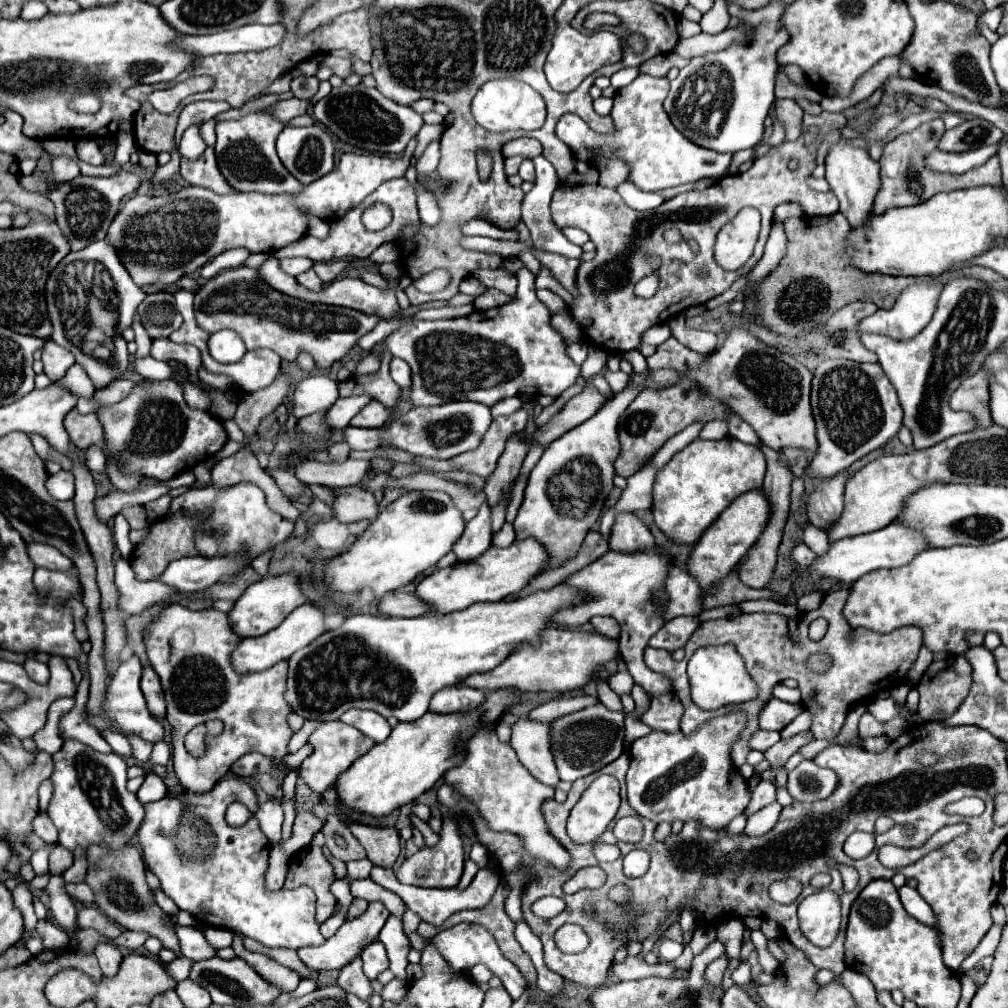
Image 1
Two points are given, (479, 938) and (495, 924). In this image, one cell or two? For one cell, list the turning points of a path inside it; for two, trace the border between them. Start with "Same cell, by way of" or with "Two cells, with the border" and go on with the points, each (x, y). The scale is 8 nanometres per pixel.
Two cells, with the border (441, 932), (458, 924), (480, 924), (480, 926), (486, 928), (494, 936), (496, 944), (504, 956), (513, 962)

